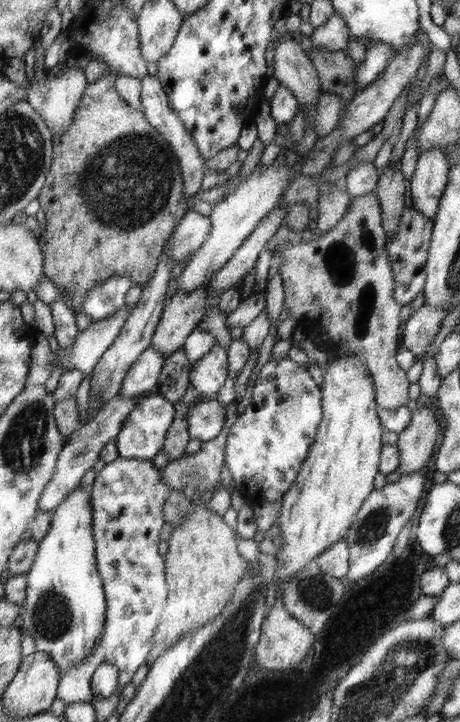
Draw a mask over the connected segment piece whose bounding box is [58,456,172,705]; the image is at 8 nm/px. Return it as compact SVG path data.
M119 456L116 458L116 460L105 464L102 471L97 473L94 484L92 484L93 531L94 538L97 539L98 573L100 573L100 579L102 579L104 592L109 604L109 612L106 612L104 629L102 629L102 638L100 641L98 641L97 648L94 649L94 652L90 653L90 656L86 657L86 660L80 661L78 665L74 665L72 670L68 670L62 675L61 687L58 690L58 699L63 700L66 705L75 704L78 702L91 703L95 700L95 696L91 690L91 681L96 668L98 668L98 666L100 666L102 663L112 664L118 668L118 687L116 694L120 694L121 696L122 688L124 688L126 684L132 683L132 676L134 676L134 672L136 672L136 670L138 670L138 668L140 668L140 666L146 662L146 658L149 658L148 650L153 648L152 638L156 636L156 628L158 628L158 625L161 624L161 617L162 614L164 614L164 612L162 612L162 606L166 604L166 596L169 596L169 584L166 584L167 578L164 576L164 570L168 570L168 568L164 568L165 556L162 556L162 554L158 552L158 542L160 542L160 528L164 527L166 500L169 500L172 491L161 480L161 473L159 472L159 469L160 468L154 466L154 462L150 461L149 459L129 459Z

